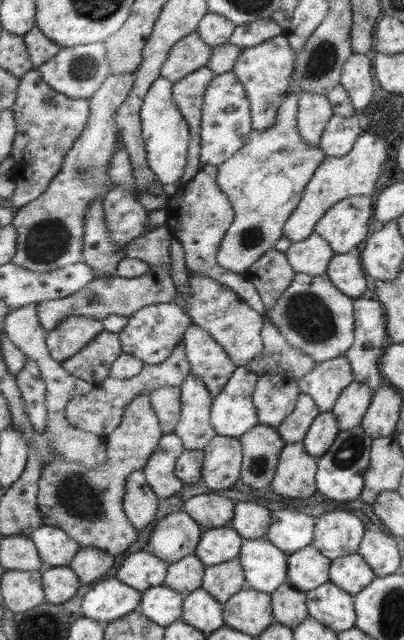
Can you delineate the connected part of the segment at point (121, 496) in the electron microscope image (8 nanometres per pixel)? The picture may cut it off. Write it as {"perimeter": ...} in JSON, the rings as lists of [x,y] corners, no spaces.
{"perimeter":[[[145,391],[141,397],[133,399],[133,402],[127,407],[120,429],[106,438],[107,456],[109,458],[102,465],[86,467],[83,463],[77,461],[66,461],[55,453],[51,455],[51,462],[44,466],[39,483],[38,501],[44,525],[61,528],[68,535],[73,536],[82,548],[97,547],[113,556],[124,553],[126,549],[132,547],[132,543],[138,541],[140,532],[129,520],[124,508],[126,484],[133,471],[142,470],[149,462],[150,456],[158,449],[159,443],[165,435],[162,432],[160,418],[153,408],[151,393],[152,391]]]}

